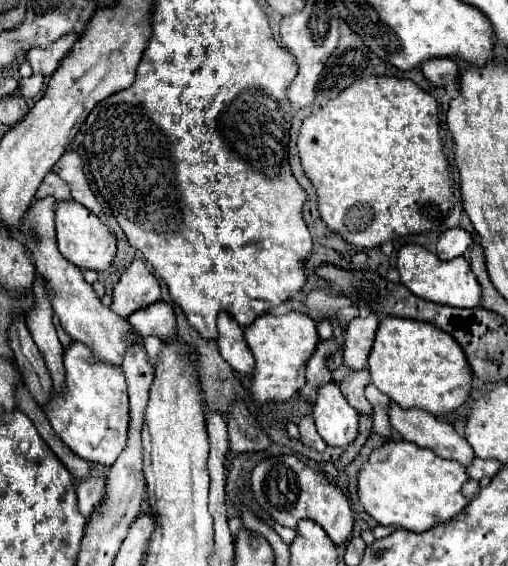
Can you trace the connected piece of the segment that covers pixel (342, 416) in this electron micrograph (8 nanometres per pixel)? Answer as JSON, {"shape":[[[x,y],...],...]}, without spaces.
{"shape":[[[336,383],[320,387],[312,415],[320,437],[330,447],[346,447],[358,435],[358,411],[346,401]]]}

